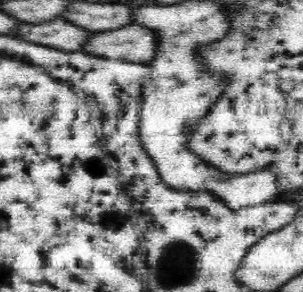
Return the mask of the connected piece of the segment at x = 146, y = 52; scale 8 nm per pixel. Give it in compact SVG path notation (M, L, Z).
M130 24L94 33L84 43L82 50L102 58L148 64L158 51L158 40L150 28Z

